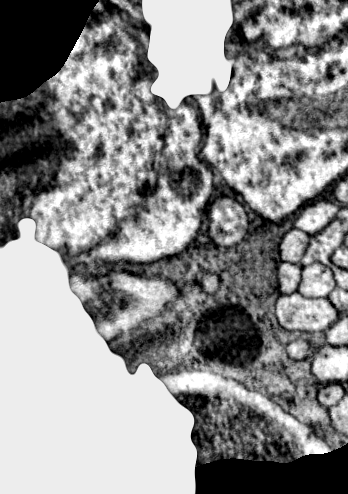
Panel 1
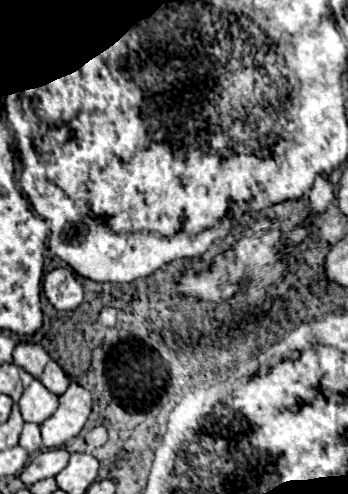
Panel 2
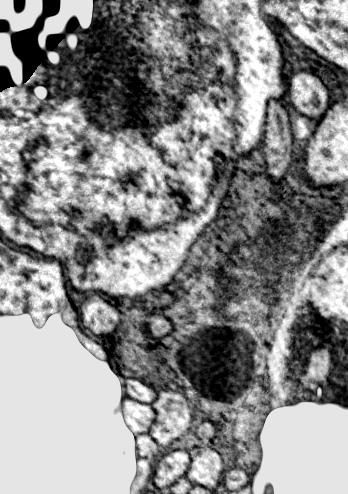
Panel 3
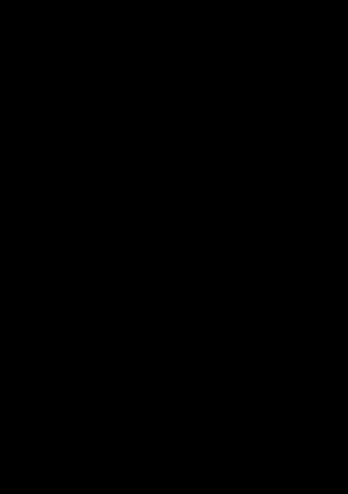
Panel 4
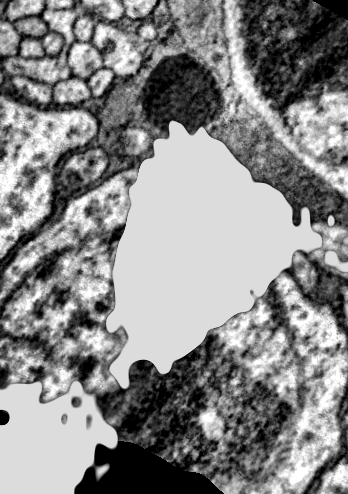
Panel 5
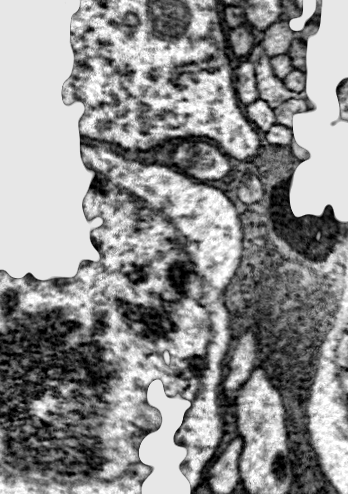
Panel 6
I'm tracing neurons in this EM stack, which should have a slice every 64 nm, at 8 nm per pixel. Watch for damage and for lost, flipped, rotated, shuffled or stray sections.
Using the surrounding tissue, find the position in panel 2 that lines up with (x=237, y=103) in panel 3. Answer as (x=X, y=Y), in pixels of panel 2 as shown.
(x=286, y=172)

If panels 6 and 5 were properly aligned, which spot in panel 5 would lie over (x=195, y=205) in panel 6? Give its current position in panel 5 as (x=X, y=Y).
(x=116, y=198)

